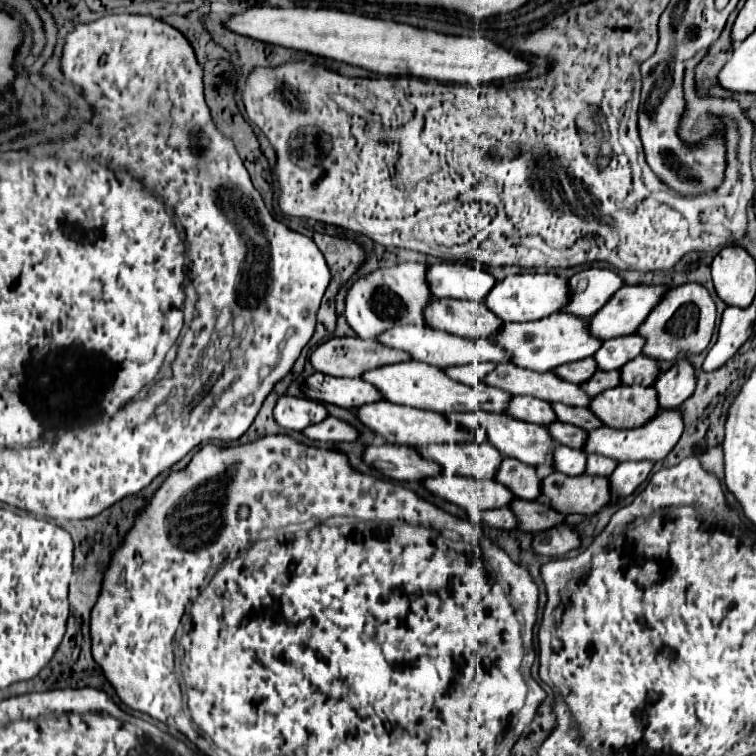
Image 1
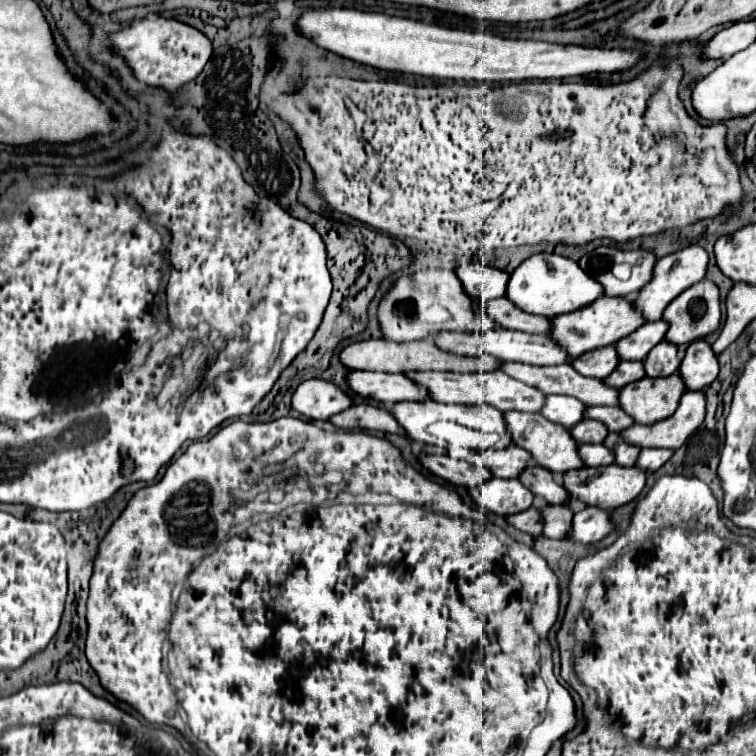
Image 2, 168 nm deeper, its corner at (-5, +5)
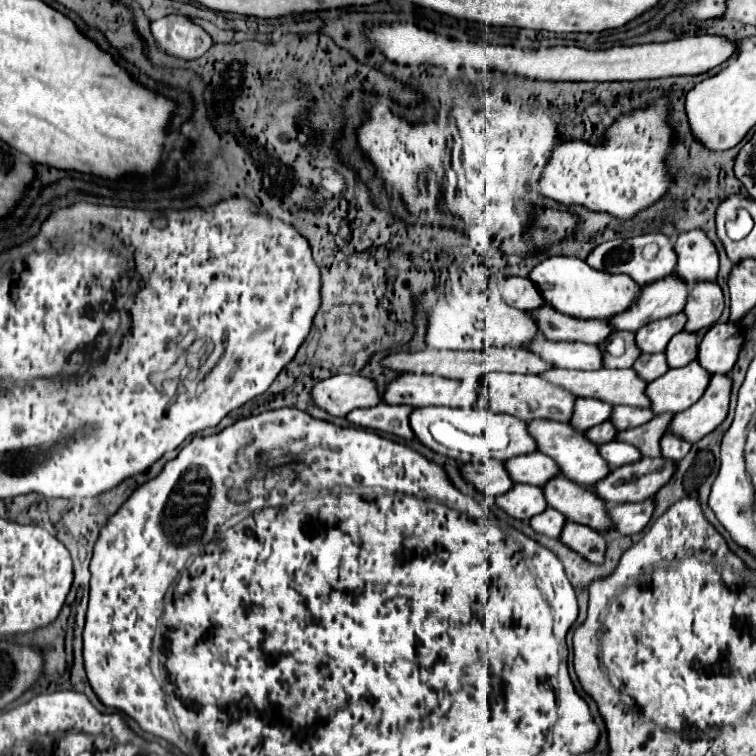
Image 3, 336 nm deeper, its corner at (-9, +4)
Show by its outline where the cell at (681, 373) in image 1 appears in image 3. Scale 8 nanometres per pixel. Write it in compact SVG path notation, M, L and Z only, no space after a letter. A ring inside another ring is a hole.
M716 323L708 329L698 347L698 363L710 375L728 375L738 359L744 337L738 325Z

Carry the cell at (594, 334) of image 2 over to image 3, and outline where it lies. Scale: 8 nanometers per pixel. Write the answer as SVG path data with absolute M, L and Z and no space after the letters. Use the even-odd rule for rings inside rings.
M668 275L660 281L654 281L640 289L640 299L636 299L636 307L628 307L624 315L616 315L616 319L608 319L616 331L632 331L636 333L644 323L652 319L664 319L668 315L680 313L684 309L688 295L686 283L682 283L676 275Z

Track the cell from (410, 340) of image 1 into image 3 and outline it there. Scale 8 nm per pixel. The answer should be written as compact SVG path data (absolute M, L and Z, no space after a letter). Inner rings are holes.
M542 335L532 339L532 343L522 345L526 351L536 351L540 359L548 359L552 367L562 369L600 369L602 353L590 343L548 343Z

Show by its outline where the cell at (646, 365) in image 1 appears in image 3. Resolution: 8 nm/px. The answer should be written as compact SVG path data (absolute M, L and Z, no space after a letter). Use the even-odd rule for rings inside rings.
M680 331L678 335L674 335L674 339L670 339L664 353L666 353L670 369L678 369L692 363L698 355L698 335Z

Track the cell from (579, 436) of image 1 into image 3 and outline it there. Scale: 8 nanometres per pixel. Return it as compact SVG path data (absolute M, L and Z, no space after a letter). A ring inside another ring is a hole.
M604 421L604 423L598 423L596 427L590 427L586 433L584 433L592 443L596 445L602 445L602 443L608 443L616 437L616 427L610 423L610 421Z

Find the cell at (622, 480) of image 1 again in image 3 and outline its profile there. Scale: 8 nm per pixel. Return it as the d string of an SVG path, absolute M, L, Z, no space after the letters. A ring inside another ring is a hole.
M668 433L660 439L660 451L662 451L664 459L672 459L674 463L678 463L690 451L690 443Z

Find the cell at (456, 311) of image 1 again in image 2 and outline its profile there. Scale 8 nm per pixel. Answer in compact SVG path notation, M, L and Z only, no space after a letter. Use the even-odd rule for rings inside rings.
M508 298L482 302L480 308L484 314L496 318L496 322L508 330L522 330L522 332L532 332L532 334L550 334L550 330L552 330L550 318L540 318L540 316L528 314L528 312L520 310Z

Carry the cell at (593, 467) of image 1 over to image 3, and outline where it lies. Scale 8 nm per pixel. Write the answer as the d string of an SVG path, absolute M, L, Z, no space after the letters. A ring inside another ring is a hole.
M656 415L648 423L628 429L628 431L618 431L616 439L624 443L632 443L642 457L660 457L660 437L664 435L666 425L670 423L672 415Z

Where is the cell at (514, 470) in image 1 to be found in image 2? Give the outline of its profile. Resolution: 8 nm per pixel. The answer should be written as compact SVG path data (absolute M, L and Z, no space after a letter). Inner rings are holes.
M530 464L522 472L520 480L524 482L524 486L528 486L528 490L532 490L534 496L542 496L548 504L572 502L572 496L568 494L568 490L554 480L554 474L538 464Z

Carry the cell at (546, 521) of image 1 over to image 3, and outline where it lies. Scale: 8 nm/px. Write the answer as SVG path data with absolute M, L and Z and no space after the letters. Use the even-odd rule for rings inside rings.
M566 521L564 531L560 533L560 541L566 543L570 549L578 551L580 555L584 555L592 563L604 561L604 551L606 551L604 535L600 535L588 525Z

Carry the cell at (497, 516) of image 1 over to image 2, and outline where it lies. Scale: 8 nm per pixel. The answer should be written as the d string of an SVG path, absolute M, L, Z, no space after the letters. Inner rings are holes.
M532 506L528 512L520 512L520 514L512 514L508 516L508 522L522 530L522 532L528 532L532 536L540 536L542 534L542 528L544 528L544 520L542 520L542 514L536 506Z

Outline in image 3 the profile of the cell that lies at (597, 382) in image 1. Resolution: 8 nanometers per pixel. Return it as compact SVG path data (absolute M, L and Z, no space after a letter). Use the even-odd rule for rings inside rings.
M654 353L654 355L640 355L638 361L632 367L636 371L636 375L640 375L640 379L644 379L646 383L658 379L660 375L664 375L668 371L666 365L666 355L664 353Z

